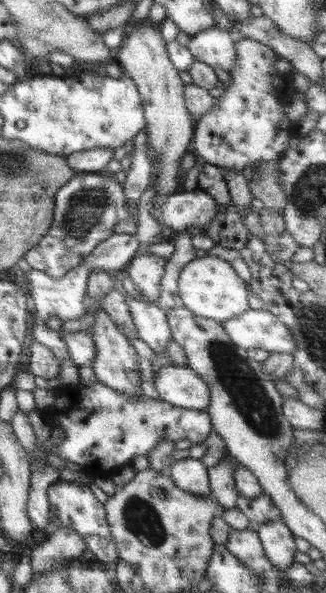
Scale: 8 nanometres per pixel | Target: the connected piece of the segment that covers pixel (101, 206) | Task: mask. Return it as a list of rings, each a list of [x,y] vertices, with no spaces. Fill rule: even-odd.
[[[77,173],[54,197],[54,218],[45,237],[24,254],[32,269],[39,270],[53,278],[65,276],[71,269],[79,266],[95,250],[95,247],[110,238],[115,225],[137,221],[137,213],[129,213],[122,184],[115,181],[113,175],[101,173]]]

